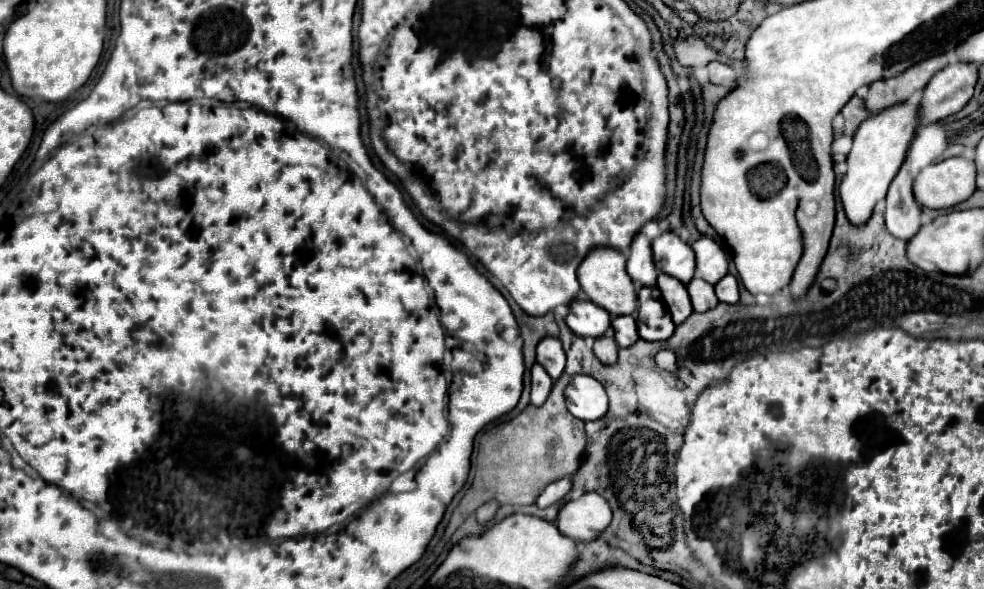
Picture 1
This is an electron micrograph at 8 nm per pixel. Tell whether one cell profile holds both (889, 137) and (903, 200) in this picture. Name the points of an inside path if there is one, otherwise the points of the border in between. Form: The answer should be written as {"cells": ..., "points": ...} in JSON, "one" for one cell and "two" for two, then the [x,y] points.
{"cells":"two","points":[[884,199],[886,198],[890,183],[892,183],[900,167],[908,158]]}

